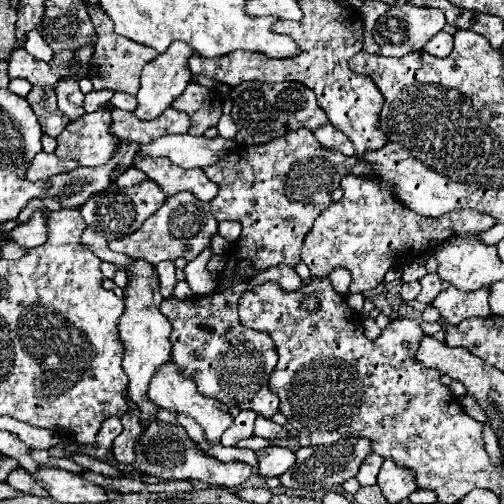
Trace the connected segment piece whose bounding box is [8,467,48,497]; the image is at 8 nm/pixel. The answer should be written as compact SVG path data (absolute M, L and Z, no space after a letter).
M12 469L8 475L8 485L12 485L12 489L22 491L22 493L30 493L30 495L48 495L40 483L36 483L24 469Z

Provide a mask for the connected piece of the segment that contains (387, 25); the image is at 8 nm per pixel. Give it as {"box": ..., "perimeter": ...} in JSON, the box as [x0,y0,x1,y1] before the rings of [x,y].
{"box":[374,3,444,57],"perimeter":[[[406,3],[402,7],[390,7],[382,17],[378,17],[374,25],[374,39],[386,57],[404,57],[410,51],[420,51],[436,33],[444,27],[444,13],[440,9],[430,7],[414,7]]]}

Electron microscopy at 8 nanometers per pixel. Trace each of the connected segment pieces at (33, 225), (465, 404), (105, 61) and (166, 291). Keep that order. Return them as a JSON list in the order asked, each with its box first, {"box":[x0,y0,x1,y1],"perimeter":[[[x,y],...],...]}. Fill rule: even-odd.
[{"box":[10,211,48,249],"perimeter":[[[34,211],[32,217],[28,219],[28,223],[12,229],[10,235],[18,245],[22,245],[26,249],[42,245],[48,239],[48,227],[46,227],[46,219],[44,219],[42,211]]]},{"box":[460,394,489,424],"perimeter":[[[467,394],[467,396],[460,397],[460,403],[464,411],[478,422],[489,424],[489,419],[486,413],[480,408],[474,398]]]},{"box":[88,7,158,95],"perimeter":[[[88,7],[88,15],[94,23],[98,41],[96,41],[96,51],[92,55],[92,67],[90,67],[90,81],[94,85],[94,89],[112,89],[112,91],[122,91],[128,95],[136,95],[140,89],[140,71],[146,63],[150,63],[152,59],[158,57],[158,53],[152,47],[134,43],[126,37],[116,35],[112,29],[112,21],[110,17],[100,9],[100,7]]]},{"box":[156,261,176,297],"perimeter":[[[162,261],[156,265],[160,275],[160,293],[162,297],[172,297],[172,287],[176,285],[176,267],[172,261]]]}]

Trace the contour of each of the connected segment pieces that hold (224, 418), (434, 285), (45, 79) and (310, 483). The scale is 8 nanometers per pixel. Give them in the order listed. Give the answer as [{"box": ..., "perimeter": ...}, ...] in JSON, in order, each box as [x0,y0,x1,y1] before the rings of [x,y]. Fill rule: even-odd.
[{"box":[148,361,232,445],"perimeter":[[[174,361],[164,365],[164,369],[160,369],[160,373],[156,373],[156,377],[152,377],[152,385],[148,387],[148,397],[152,397],[152,401],[158,407],[162,407],[170,413],[186,413],[186,415],[194,417],[196,423],[200,423],[204,427],[204,433],[206,433],[206,437],[212,445],[220,443],[220,435],[232,425],[232,417],[228,413],[228,407],[224,407],[224,403],[220,403],[216,399],[204,397],[202,393],[198,393],[196,383],[192,381],[192,377],[180,373],[176,369]]]},{"box":[416,275,440,305],"perimeter":[[[424,275],[422,279],[420,279],[420,285],[422,285],[422,291],[420,291],[420,295],[416,297],[420,303],[426,303],[426,305],[430,305],[434,299],[436,299],[436,295],[440,293],[440,277],[438,275]]]},{"box":[8,49,60,89],"perimeter":[[[16,49],[12,53],[8,65],[8,77],[26,79],[30,81],[30,85],[38,85],[42,89],[56,89],[56,81],[60,81],[60,77],[56,77],[50,71],[48,63],[34,59],[30,53],[26,53],[26,49]]]},{"box":[280,437,372,491],"perimeter":[[[350,437],[350,439],[340,439],[334,445],[320,445],[320,447],[300,447],[296,451],[296,461],[292,469],[288,469],[282,477],[280,483],[286,489],[292,491],[322,491],[322,489],[332,489],[334,485],[342,485],[350,477],[356,477],[360,469],[360,461],[368,457],[372,451],[372,445],[368,439],[360,437]]]}]

